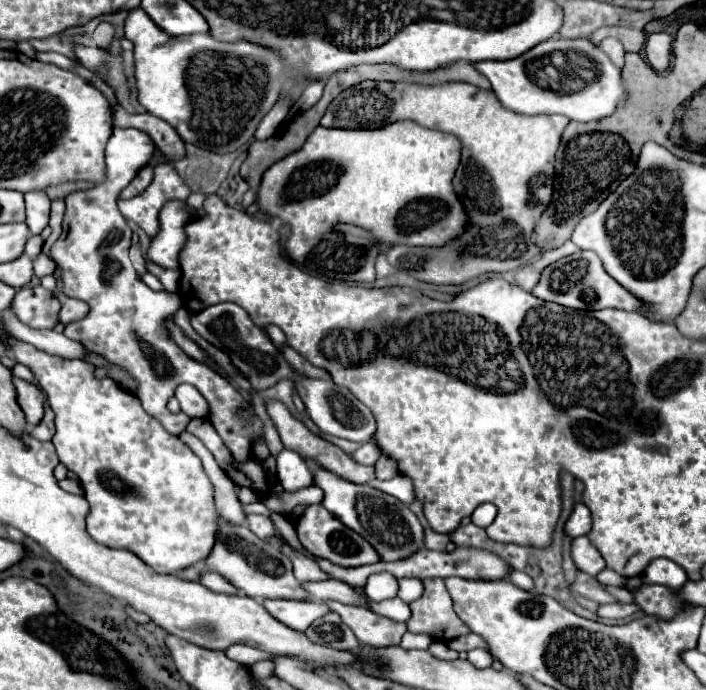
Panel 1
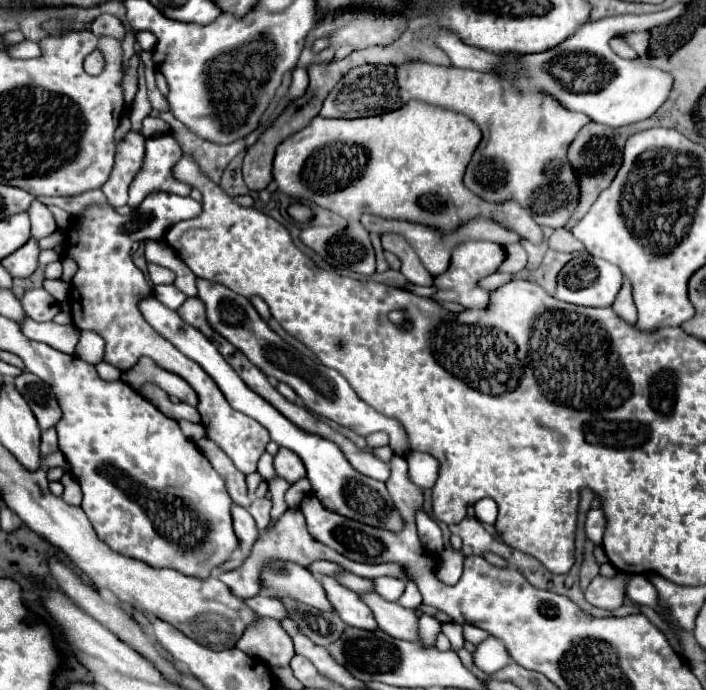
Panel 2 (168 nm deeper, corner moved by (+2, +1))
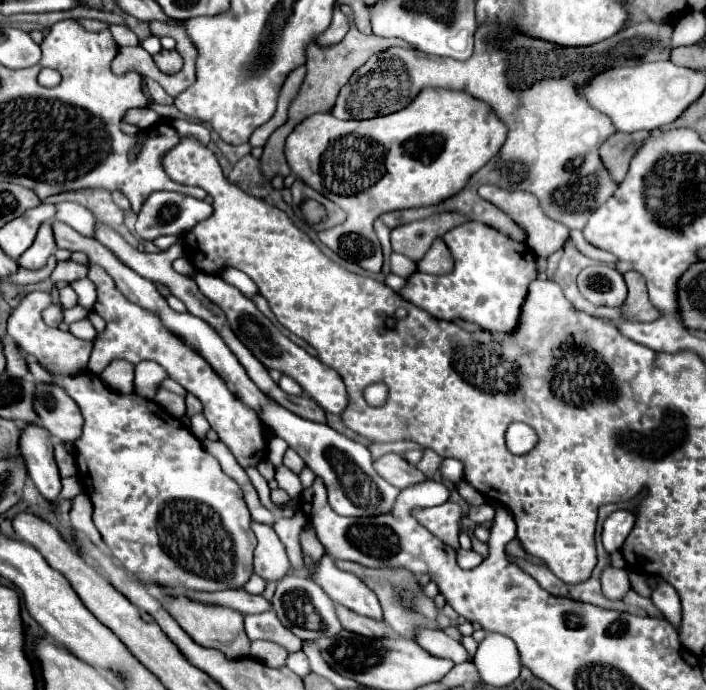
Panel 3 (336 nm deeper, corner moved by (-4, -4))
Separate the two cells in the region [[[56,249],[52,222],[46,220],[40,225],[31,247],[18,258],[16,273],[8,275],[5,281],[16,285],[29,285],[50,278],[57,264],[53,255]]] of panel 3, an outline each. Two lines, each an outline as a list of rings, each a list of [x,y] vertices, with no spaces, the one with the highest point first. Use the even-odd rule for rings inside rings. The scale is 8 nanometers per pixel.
[[[46,220],[40,225],[31,247],[18,258],[17,263],[26,269],[41,269],[56,249],[52,222]]]
[[[51,255],[44,267],[41,269],[26,269],[22,266],[18,266],[16,273],[8,275],[8,277],[5,278],[5,281],[9,281],[10,283],[16,285],[29,285],[38,283],[39,281],[50,278],[50,274],[54,272],[56,264],[56,257]]]

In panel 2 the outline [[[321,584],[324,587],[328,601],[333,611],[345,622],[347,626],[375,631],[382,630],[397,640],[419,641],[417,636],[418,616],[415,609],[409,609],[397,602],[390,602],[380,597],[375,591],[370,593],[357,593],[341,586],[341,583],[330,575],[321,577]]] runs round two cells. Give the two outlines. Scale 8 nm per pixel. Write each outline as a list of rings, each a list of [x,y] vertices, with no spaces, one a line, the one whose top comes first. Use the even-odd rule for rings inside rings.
[[[323,575],[321,584],[333,611],[337,612],[347,626],[367,631],[379,630],[373,612],[359,598],[359,593],[341,586],[341,583],[330,575]]]
[[[375,591],[359,593],[359,598],[370,607],[380,630],[397,640],[419,641],[418,616],[416,616],[415,609],[387,601]]]

